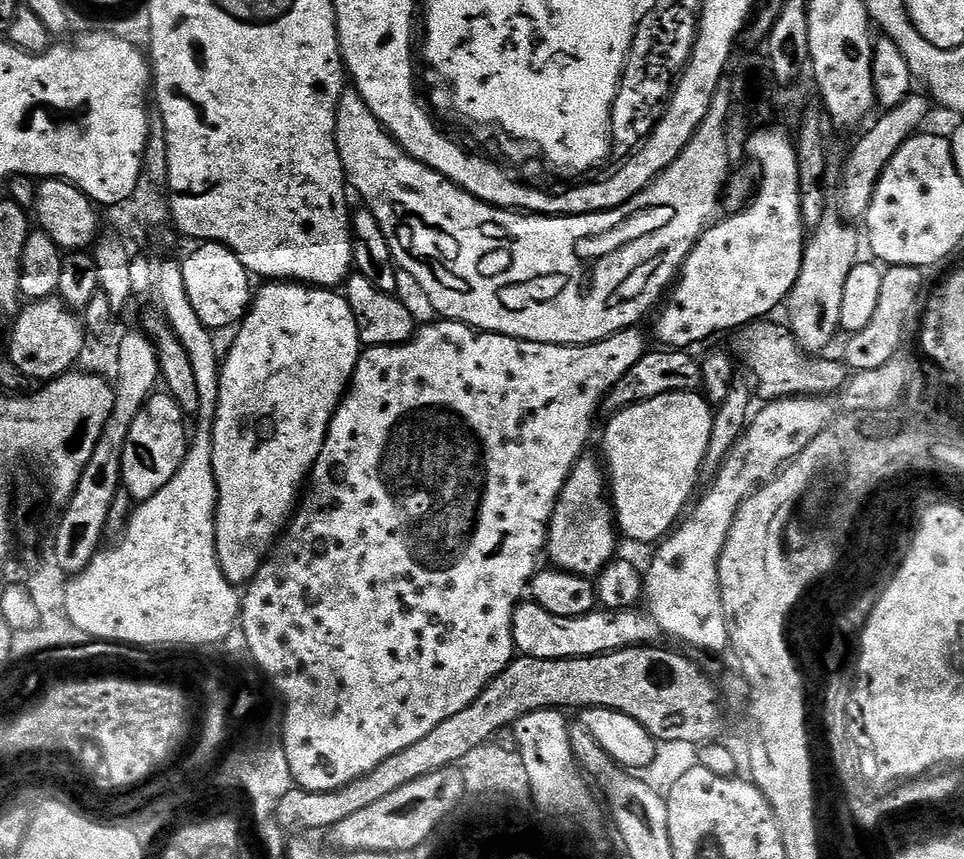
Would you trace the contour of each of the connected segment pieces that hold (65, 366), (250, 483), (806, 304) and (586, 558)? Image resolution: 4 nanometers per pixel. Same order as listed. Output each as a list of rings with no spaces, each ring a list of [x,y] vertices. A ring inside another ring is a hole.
[[[59,298],[34,300],[25,303],[11,321],[12,337],[8,340],[7,359],[18,366],[29,381],[47,382],[56,380],[65,372],[77,367],[78,361],[85,354],[86,329],[81,317],[65,306]]]
[[[264,282],[259,285],[248,313],[244,315],[235,329],[232,349],[223,357],[220,367],[220,393],[218,394],[217,416],[213,423],[214,474],[216,475],[216,557],[222,566],[222,574],[232,584],[247,586],[258,574],[258,570],[268,559],[278,537],[283,533],[294,509],[298,497],[309,479],[312,467],[328,437],[328,427],[336,413],[336,407],[344,399],[348,385],[362,351],[358,322],[354,322],[354,310],[350,310],[347,295],[326,288],[313,288],[295,282]]]
[[[825,214],[822,218],[822,222],[818,222],[816,228],[811,229],[810,235],[807,237],[804,246],[804,257],[802,258],[802,270],[798,274],[798,282],[794,282],[792,292],[788,295],[786,301],[786,309],[788,308],[788,317],[786,317],[786,323],[792,330],[792,337],[797,340],[800,347],[809,354],[820,354],[823,348],[828,348],[832,344],[832,339],[838,336],[840,332],[840,315],[842,314],[842,289],[846,286],[846,274],[850,274],[850,270],[858,263],[858,257],[856,256],[860,252],[860,236],[855,232],[851,223],[845,222],[839,215]]]
[[[581,460],[572,467],[566,486],[557,498],[552,520],[548,524],[546,556],[552,559],[551,567],[576,576],[595,578],[617,555],[618,529],[610,503],[610,489],[601,461]]]

